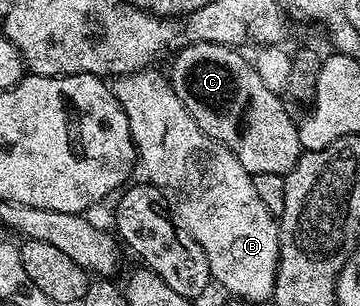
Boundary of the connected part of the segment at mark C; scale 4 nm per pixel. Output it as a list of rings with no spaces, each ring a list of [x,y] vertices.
[[[188,44],[172,57],[173,69],[168,69],[167,72],[169,85],[173,87],[183,106],[187,106],[191,118],[199,122],[199,130],[203,130],[203,134],[207,134],[220,147],[231,150],[231,154],[235,154],[235,158],[243,162],[248,172],[284,176],[293,169],[303,151],[297,133],[298,121],[289,117],[289,112],[285,109],[286,101],[278,93],[267,90],[252,63],[248,59],[244,60],[237,52],[240,51],[236,47],[227,44]]]

